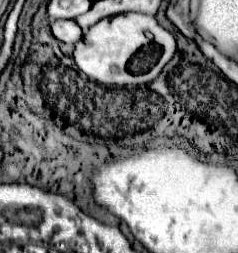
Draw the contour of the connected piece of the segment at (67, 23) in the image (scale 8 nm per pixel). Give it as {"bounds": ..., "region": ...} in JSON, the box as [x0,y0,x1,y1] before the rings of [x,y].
{"bounds":[51,20,83,44],"region":[[[53,20],[51,30],[57,40],[67,44],[75,44],[83,38],[83,30],[75,24],[75,20]]]}

